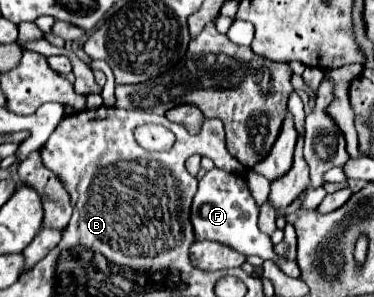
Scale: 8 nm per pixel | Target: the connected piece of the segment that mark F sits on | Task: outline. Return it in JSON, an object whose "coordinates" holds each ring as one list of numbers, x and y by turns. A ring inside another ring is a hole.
{"coordinates":[[212,169,208,171,200,183,198,183,198,193,194,195,192,203,192,225,198,241,210,239,210,241,222,241,224,245,230,245,232,249,238,249,244,255,258,255,264,261,274,261,288,277,300,279,300,269,296,261,290,261,286,257,280,257,274,251,274,243,266,233,258,229,258,205,252,197,252,191,242,175,228,173,222,169]]}

